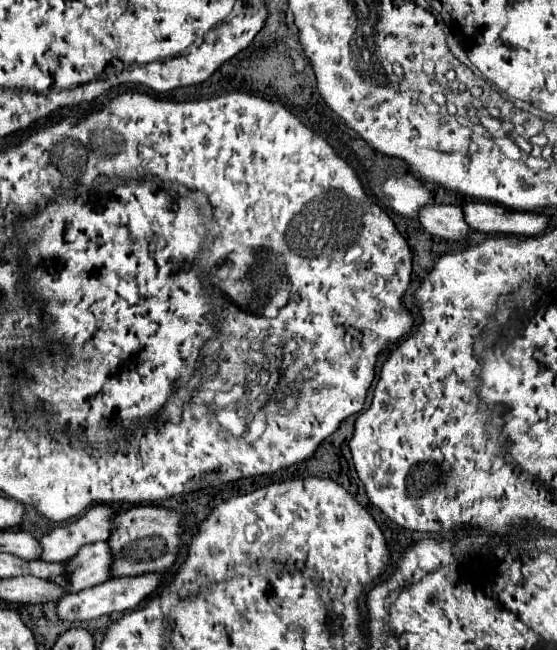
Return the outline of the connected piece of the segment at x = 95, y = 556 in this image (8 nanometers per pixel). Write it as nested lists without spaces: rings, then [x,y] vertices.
[[[94,542],[88,546],[82,546],[78,554],[68,558],[64,564],[64,574],[48,578],[56,586],[64,588],[66,592],[80,592],[84,588],[102,584],[110,580],[110,566],[112,558],[108,554],[106,542]]]

